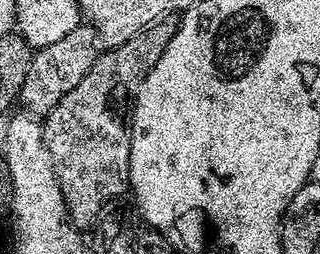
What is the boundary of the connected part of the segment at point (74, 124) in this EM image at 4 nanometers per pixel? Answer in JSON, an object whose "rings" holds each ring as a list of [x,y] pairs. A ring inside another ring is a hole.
{"rings":[[[172,18],[159,20],[157,24],[152,24],[146,30],[134,34],[130,42],[122,42],[122,46],[101,51],[78,86],[70,90],[62,98],[62,102],[58,102],[58,106],[54,106],[54,110],[43,117],[46,150],[50,154],[50,162],[62,186],[62,194],[66,198],[68,219],[77,229],[84,230],[87,224],[88,227],[95,225],[98,217],[103,213],[100,211],[111,200],[116,200],[123,192],[129,191],[130,124],[126,119],[126,109],[129,107],[134,86],[139,85],[144,75],[158,62],[158,58],[162,58],[170,38],[174,38],[176,25],[177,21]]]}

